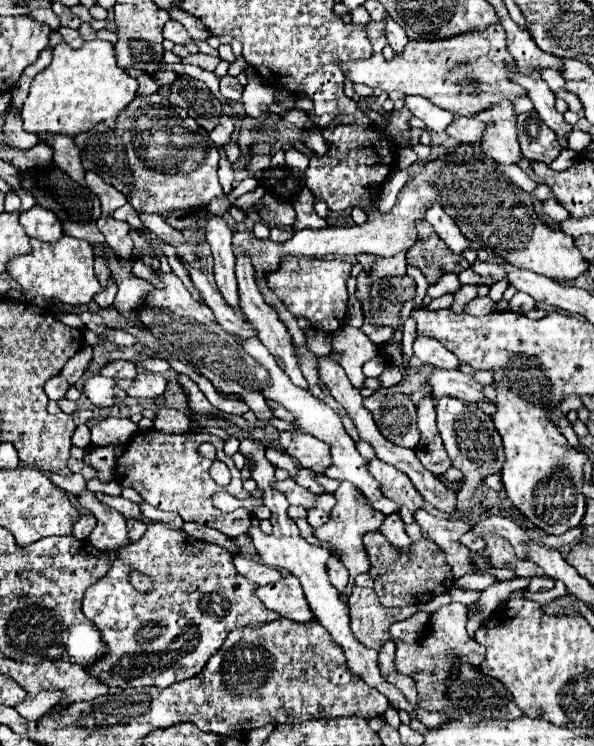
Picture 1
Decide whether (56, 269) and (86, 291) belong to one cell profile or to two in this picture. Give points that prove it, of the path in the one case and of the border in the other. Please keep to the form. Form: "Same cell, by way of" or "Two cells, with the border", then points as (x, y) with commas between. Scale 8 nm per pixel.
Same cell, by way of (68, 262)

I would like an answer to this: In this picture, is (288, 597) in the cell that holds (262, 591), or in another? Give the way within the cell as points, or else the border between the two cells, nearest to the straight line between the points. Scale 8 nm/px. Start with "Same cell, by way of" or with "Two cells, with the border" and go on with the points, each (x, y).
Same cell, by way of (279, 602)

